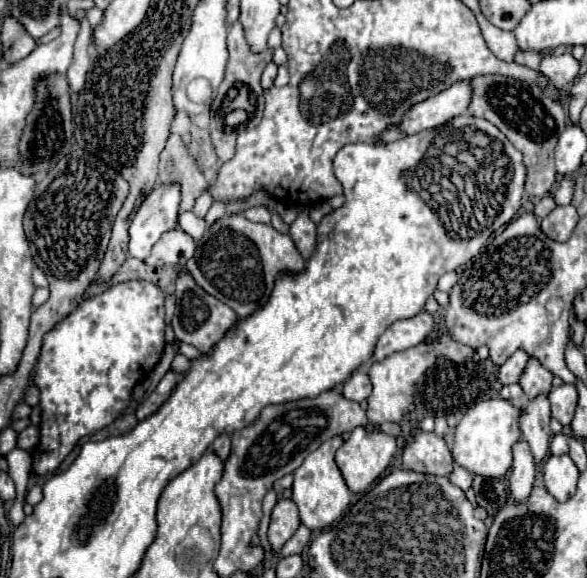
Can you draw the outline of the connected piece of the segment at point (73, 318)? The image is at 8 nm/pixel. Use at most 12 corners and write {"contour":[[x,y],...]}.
{"contour":[[129,280],[43,336],[39,446],[53,472],[109,426],[165,348],[165,292]]}

